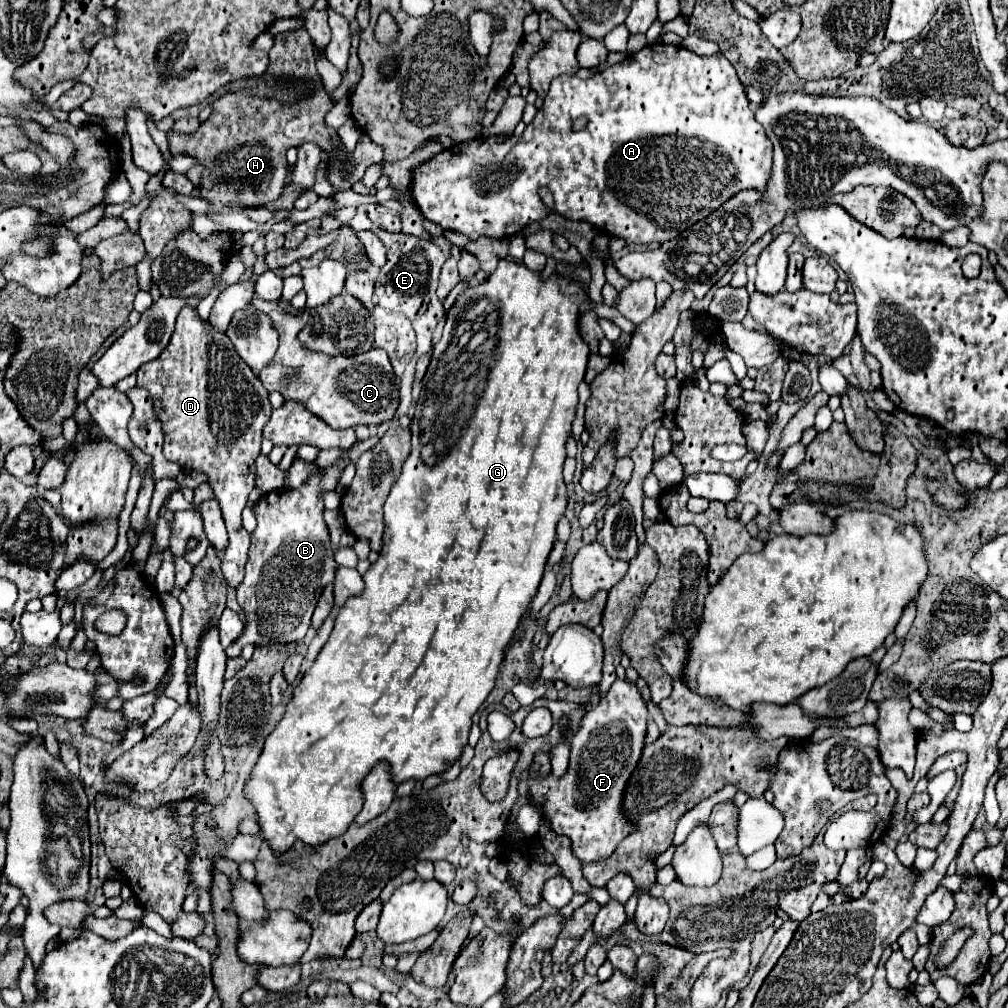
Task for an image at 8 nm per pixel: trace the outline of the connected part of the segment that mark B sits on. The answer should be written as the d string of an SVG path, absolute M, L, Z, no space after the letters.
M343 457L337 465L327 467L321 477L311 477L303 487L265 493L257 503L257 529L251 533L245 579L237 587L237 601L245 611L247 625L239 639L225 649L229 659L239 657L247 643L293 643L305 637L321 591L333 583L337 569L329 531L323 521L321 493L335 489L341 469L347 463L347 457Z

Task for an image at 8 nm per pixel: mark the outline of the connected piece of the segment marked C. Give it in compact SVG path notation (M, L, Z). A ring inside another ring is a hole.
M253 297L253 307L267 313L279 331L277 355L269 363L269 367L259 373L259 379L269 393L279 391L285 399L297 399L305 403L309 411L325 419L325 423L329 423L333 429L347 429L357 425L377 427L379 423L385 423L395 417L395 411L399 407L399 385L395 387L395 373L387 351L371 349L367 353L343 357L343 361L339 361L335 357L309 351L297 341L297 333L309 321L307 307L295 309L291 301L283 297L277 301L263 301ZM287 371L297 371L299 375L287 383Z

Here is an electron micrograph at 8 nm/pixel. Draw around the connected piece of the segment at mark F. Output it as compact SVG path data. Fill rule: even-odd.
M617 679L607 697L585 713L581 731L577 731L571 741L571 757L565 777L555 779L549 775L531 781L533 803L541 801L543 815L551 821L551 827L561 835L571 837L573 853L579 861L605 859L613 853L617 843L633 831L621 815L621 795L641 757L647 717L647 703L643 701L637 683Z

